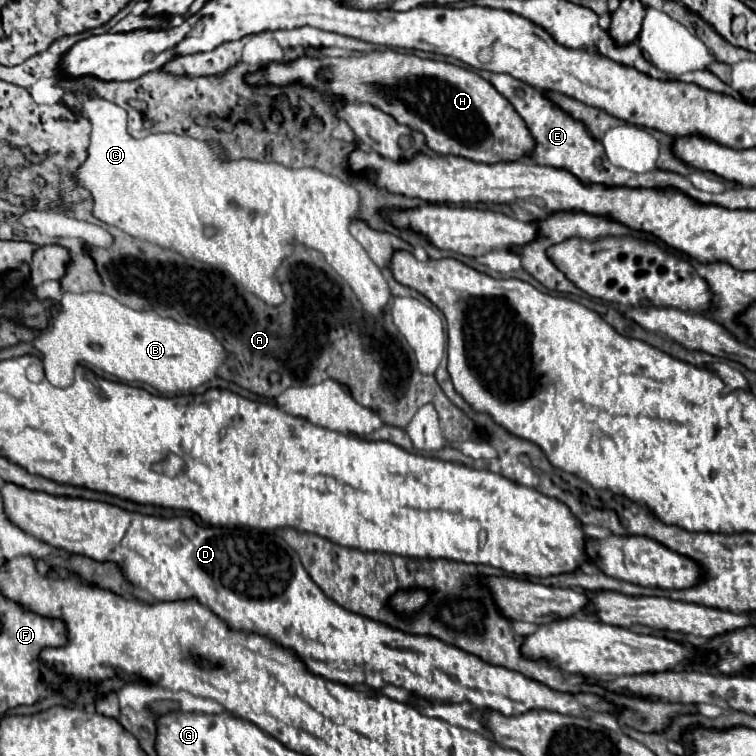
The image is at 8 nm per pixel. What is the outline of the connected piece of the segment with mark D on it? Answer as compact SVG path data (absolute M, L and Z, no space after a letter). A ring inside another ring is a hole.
M5 484L1 488L1 496L5 500L5 512L9 520L19 526L23 532L47 542L53 548L67 550L71 554L85 554L95 560L113 560L121 564L125 576L133 582L133 586L145 590L145 602L177 602L195 598L199 604L207 606L215 616L219 616L231 630L259 634L265 636L283 648L291 650L311 674L323 676L327 680L339 684L367 684L375 690L381 690L387 684L405 688L409 692L417 692L423 698L433 702L471 702L477 710L497 710L505 716L523 714L533 708L553 710L561 714L587 716L593 712L609 712L611 704L603 702L593 694L561 694L555 692L531 678L525 678L519 672L491 666L479 660L473 654L463 652L457 646L445 644L431 636L411 636L399 630L393 630L385 624L377 624L375 620L365 620L365 616L357 616L353 612L345 612L339 604L329 600L317 584L305 572L299 556L289 544L275 532L249 530L249 528L213 528L199 526L187 516L179 518L155 518L141 516L137 512L125 512L117 506L93 502L93 500L73 500L63 496L49 496L45 492L33 492L25 488L17 488L15 484Z

